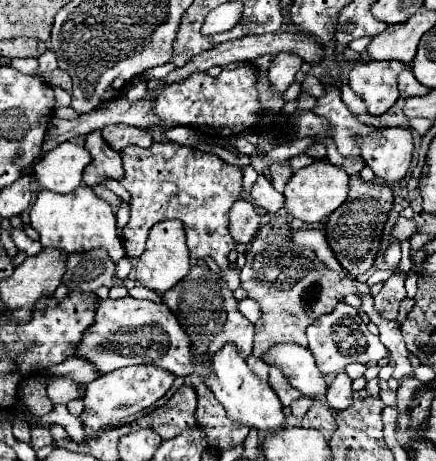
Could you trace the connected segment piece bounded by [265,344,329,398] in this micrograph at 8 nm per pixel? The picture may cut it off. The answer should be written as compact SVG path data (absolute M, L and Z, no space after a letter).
M279 344L273 348L273 352L269 352L269 356L265 356L265 362L279 366L301 394L309 398L323 398L327 394L329 384L319 372L315 356L309 352L309 348L297 344Z

